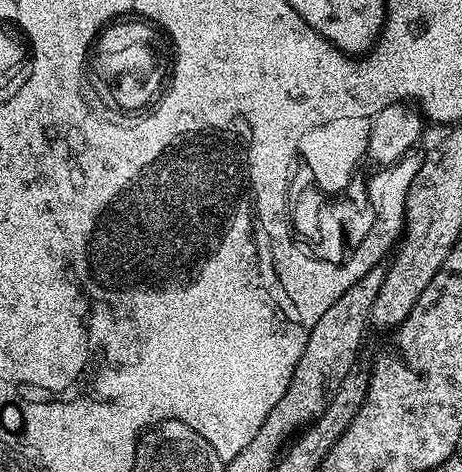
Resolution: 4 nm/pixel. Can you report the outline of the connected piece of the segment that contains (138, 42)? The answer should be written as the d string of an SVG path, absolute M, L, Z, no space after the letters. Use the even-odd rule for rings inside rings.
M127 16L122 20L113 22L109 27L120 42L113 49L107 49L100 41L93 44L90 55L90 67L101 79L106 79L110 87L116 90L112 95L118 97L120 103L128 105L128 111L134 111L132 105L140 105L148 99L158 83L158 73L154 73L158 67L154 67L154 57L150 53L150 35L160 30L160 26L148 21L144 16ZM128 37L128 45L124 40ZM116 57L116 58L115 58Z

